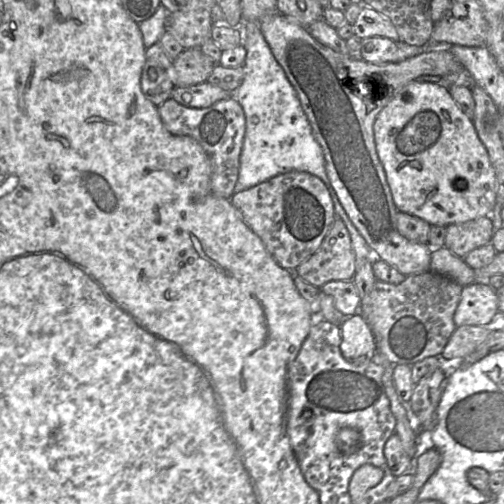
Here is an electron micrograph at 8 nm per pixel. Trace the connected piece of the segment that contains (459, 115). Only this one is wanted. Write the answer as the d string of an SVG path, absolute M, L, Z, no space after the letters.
M421 80L408 83L377 115L373 133L377 156L398 211L421 218L431 226L461 224L491 215L497 194L495 170L472 120L458 107L448 87Z

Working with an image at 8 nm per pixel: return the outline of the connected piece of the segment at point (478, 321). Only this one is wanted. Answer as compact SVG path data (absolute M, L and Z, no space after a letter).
M473 283L463 287L453 318L456 327L492 327L496 324L498 316L498 296L492 286Z

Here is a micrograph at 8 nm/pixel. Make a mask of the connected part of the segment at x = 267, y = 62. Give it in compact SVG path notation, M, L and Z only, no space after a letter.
M243 21L238 28L241 32L241 45L246 49L246 58L242 66L244 78L236 91L231 94L244 111L245 135L235 192L245 191L290 171L307 172L317 176L329 190L336 217L344 222L350 234L356 260L367 259L374 263L377 260L376 255L343 209L326 173L323 151L314 139L296 92L273 56L260 31L259 24Z

